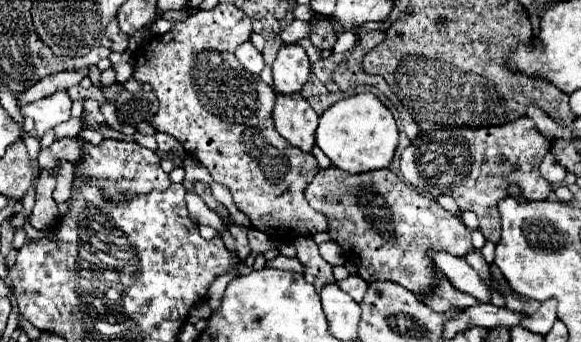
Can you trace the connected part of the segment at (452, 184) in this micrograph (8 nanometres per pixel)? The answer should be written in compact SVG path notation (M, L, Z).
M524 117L488 129L438 129L422 133L402 151L400 171L404 181L420 193L430 197L450 195L462 211L474 211L484 237L496 243L500 239L500 213L496 203L506 197L510 183L516 183L528 201L544 201L552 191L552 185L538 171L548 147L550 141Z

